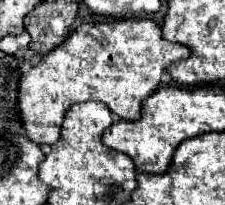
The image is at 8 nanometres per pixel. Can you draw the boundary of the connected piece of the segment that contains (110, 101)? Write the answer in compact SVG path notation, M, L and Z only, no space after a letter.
M124 18L82 24L58 48L54 48L52 54L46 54L36 66L30 68L28 74L20 78L20 118L24 122L24 130L28 138L36 144L54 144L60 138L60 126L66 110L76 102L88 100L104 102L110 112L122 120L138 120L142 100L158 88L164 70L172 62L188 58L188 54L190 50L186 46L164 40L160 26L154 20Z

